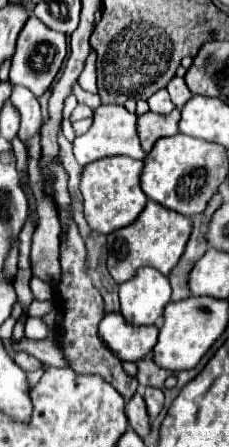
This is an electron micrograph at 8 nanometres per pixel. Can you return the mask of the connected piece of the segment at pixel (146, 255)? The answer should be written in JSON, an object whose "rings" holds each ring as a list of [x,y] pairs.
{"rings":[[[149,200],[133,224],[129,224],[121,230],[115,230],[113,234],[107,236],[109,274],[113,276],[113,280],[117,284],[129,280],[135,274],[135,270],[141,266],[153,266],[159,272],[165,272],[165,276],[167,276],[173,270],[173,266],[177,264],[177,260],[181,258],[183,248],[189,240],[189,234],[191,234],[191,218],[177,214],[173,210],[167,210],[161,204]]]}

